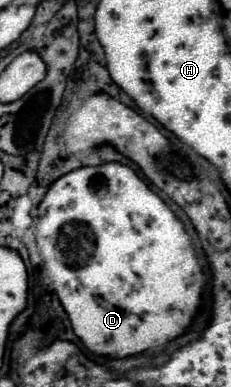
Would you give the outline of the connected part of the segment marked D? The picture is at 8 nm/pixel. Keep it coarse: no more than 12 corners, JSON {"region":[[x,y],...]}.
{"region":[[130,166],[58,178],[36,244],[74,334],[178,338],[202,268]]}

